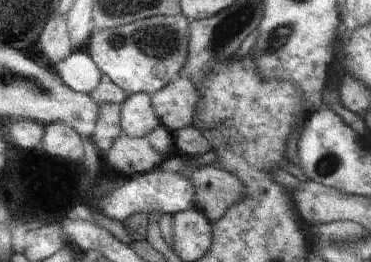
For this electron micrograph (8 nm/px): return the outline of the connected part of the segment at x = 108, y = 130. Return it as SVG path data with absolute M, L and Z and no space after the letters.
M100 104L97 124L93 130L91 141L100 151L106 153L113 148L113 142L123 136L121 128L121 105L119 104Z

